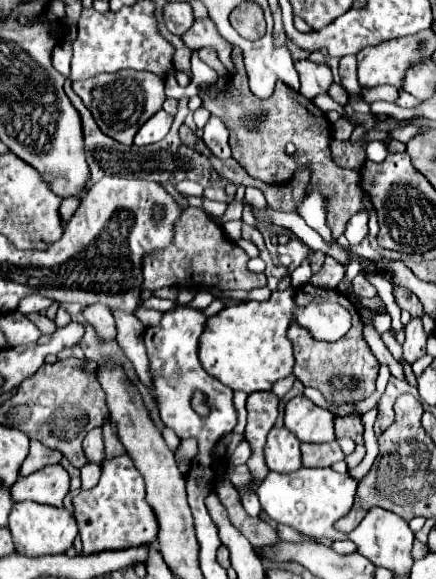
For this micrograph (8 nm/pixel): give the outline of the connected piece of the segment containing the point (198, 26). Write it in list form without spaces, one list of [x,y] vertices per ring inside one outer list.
[[[207,17],[207,19],[201,19],[201,21],[195,21],[195,23],[191,25],[191,29],[183,33],[181,39],[183,39],[183,43],[185,43],[191,51],[201,49],[201,47],[207,47],[207,45],[213,47],[213,49],[217,49],[219,59],[225,63],[225,67],[231,73],[235,71],[231,55],[227,53],[227,49],[231,49],[231,45],[217,33],[217,29],[215,29],[215,25],[213,25],[213,21],[211,21],[209,17]]]

